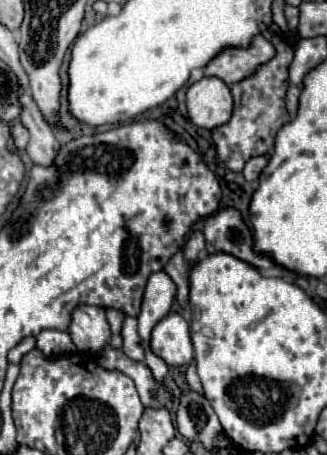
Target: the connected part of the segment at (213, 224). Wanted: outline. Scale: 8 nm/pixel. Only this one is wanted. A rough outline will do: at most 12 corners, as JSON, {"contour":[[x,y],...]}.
{"contour":[[235,209],[205,219],[207,253],[229,253],[263,277],[309,281],[253,251],[251,229]]}

